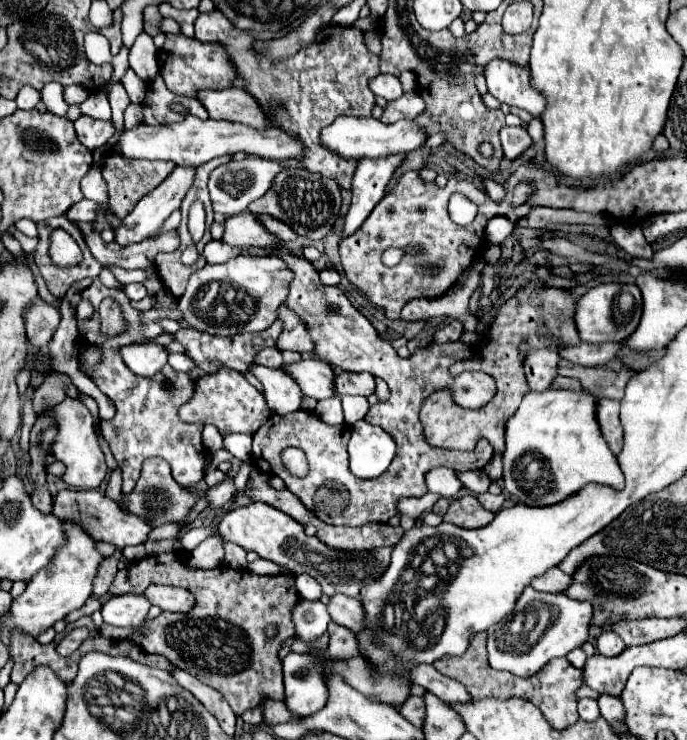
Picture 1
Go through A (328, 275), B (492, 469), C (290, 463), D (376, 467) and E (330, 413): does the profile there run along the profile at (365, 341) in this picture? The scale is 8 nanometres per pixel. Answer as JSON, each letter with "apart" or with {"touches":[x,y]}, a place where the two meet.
{"A":{"touches":[322,282]},"B":{"touches":[488,460]},"C":{"touches":[287,469]},"D":{"touches":[385,469]},"E":{"touches":[326,422]}}

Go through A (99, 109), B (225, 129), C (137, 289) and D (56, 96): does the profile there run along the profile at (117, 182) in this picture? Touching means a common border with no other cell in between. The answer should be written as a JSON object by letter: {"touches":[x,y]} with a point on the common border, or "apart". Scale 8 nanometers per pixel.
{"A":"apart","B":{"touches":[136,159]},"C":"apart","D":"apart"}

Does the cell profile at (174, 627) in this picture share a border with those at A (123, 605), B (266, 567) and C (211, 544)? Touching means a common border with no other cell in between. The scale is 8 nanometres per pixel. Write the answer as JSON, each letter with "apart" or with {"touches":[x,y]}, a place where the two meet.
{"A":{"touches":[128,592]},"B":{"touches":[262,574]},"C":{"touches":[197,567]}}

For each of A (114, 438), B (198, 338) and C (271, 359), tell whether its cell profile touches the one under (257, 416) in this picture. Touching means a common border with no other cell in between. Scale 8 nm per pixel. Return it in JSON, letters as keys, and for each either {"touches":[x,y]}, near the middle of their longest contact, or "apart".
{"A":{"touches":[185,403]},"B":{"touches":[229,368]},"C":"apart"}

